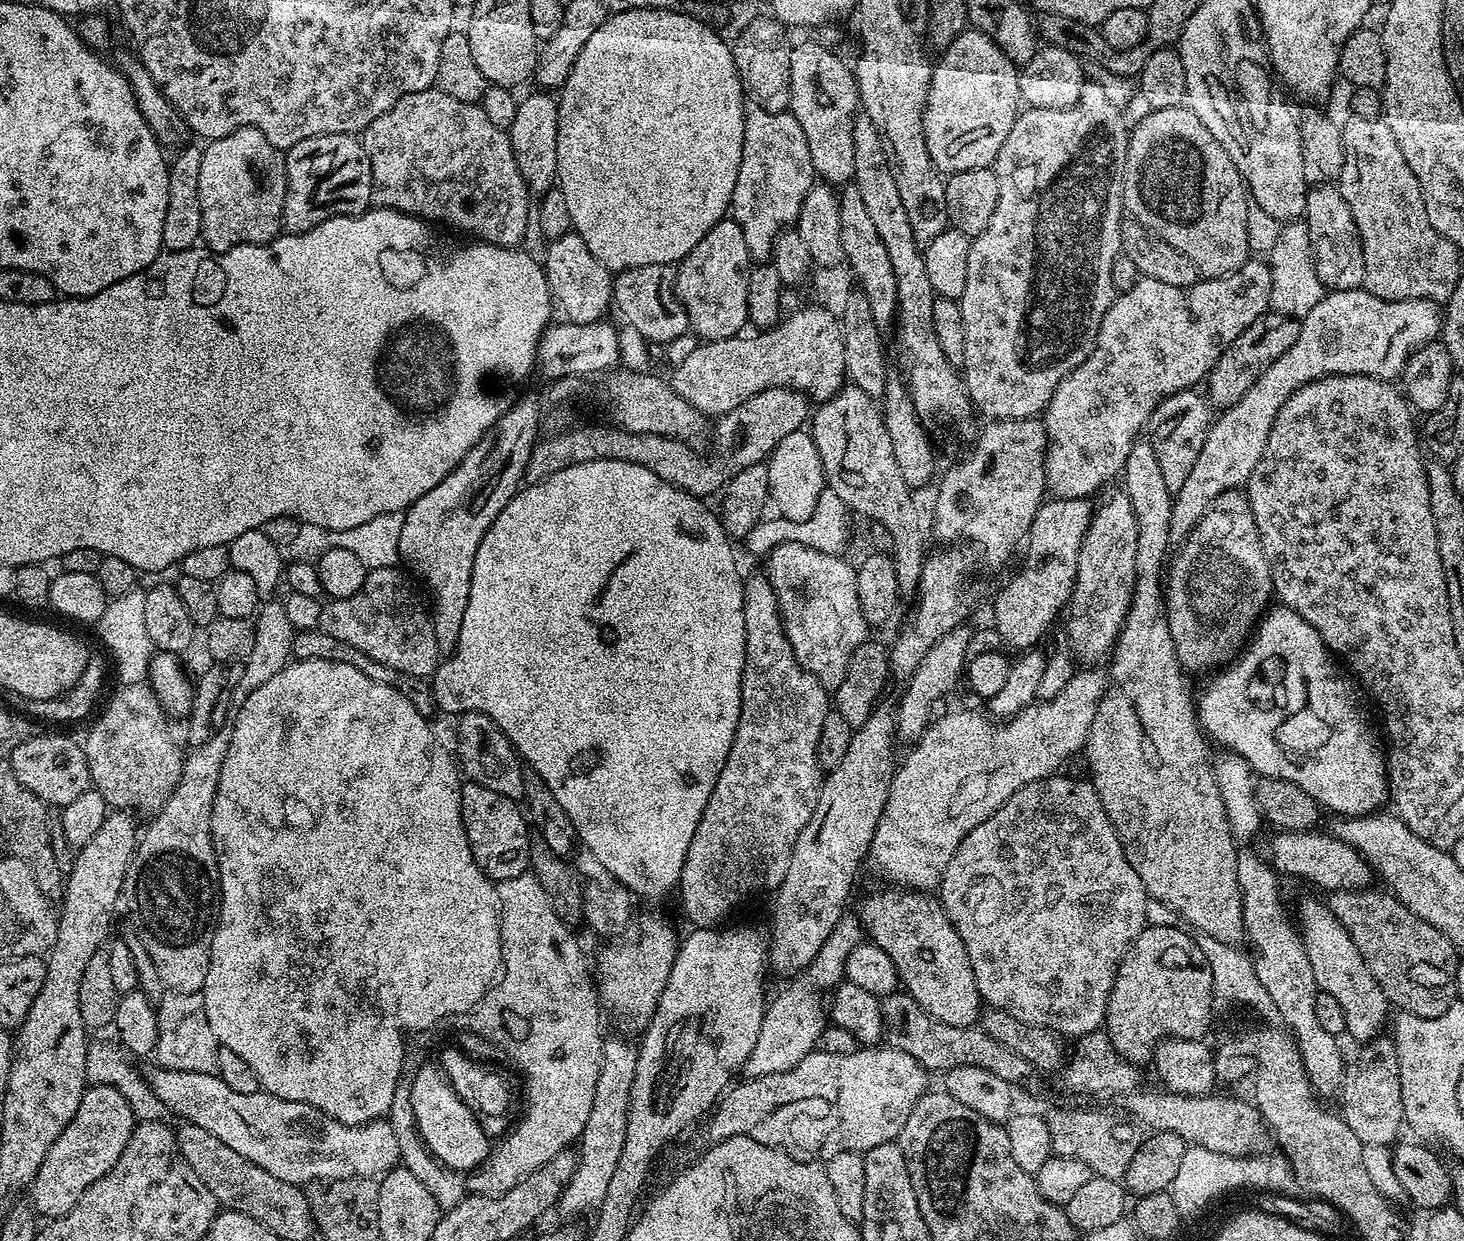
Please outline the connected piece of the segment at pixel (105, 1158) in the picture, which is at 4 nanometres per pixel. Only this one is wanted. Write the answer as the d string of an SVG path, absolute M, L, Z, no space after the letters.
M93 1084L85 1087L82 1102L78 1102L78 1114L74 1114L70 1126L58 1134L54 1146L50 1146L50 1154L46 1154L31 1182L30 1203L37 1217L55 1218L74 1210L74 1202L82 1198L84 1191L122 1158L122 1150L126 1150L126 1142L130 1142L130 1134L137 1123L130 1104L114 1086Z

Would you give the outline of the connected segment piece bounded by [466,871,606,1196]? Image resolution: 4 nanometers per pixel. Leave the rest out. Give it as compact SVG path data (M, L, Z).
M531 871L518 874L518 878L506 878L496 884L496 893L500 903L500 955L505 962L510 965L510 975L499 987L495 988L496 996L496 1028L482 1028L482 1038L485 1041L493 1040L518 1067L524 1071L522 1074L522 1084L528 1087L528 1109L524 1112L524 1117L515 1121L514 1127L491 1149L484 1163L473 1171L469 1171L466 1176L466 1188L474 1196L499 1196L500 1193L518 1186L520 1180L525 1180L534 1170L549 1164L560 1152L571 1149L579 1141L586 1126L586 1118L590 1118L590 1106L594 1106L594 1086L598 1086L598 1070L602 1066L602 1050L604 1049L605 1033L600 1033L600 1012L602 1005L598 999L598 988L594 983L593 973L590 971L590 964L584 961L584 952L580 949L580 944L576 941L576 936L571 927L564 923L562 918L550 906L550 898L546 898L546 890L542 890L542 882L532 875Z

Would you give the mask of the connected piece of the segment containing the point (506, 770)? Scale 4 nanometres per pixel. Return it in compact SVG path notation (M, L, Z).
M465 712L457 722L454 752L458 757L461 773L468 780L487 786L489 790L495 790L506 798L517 802L523 801L525 765L516 747L506 738L506 734L484 712Z

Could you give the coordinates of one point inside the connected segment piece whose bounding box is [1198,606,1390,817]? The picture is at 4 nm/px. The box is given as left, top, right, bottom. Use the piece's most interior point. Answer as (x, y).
(1283, 704)

